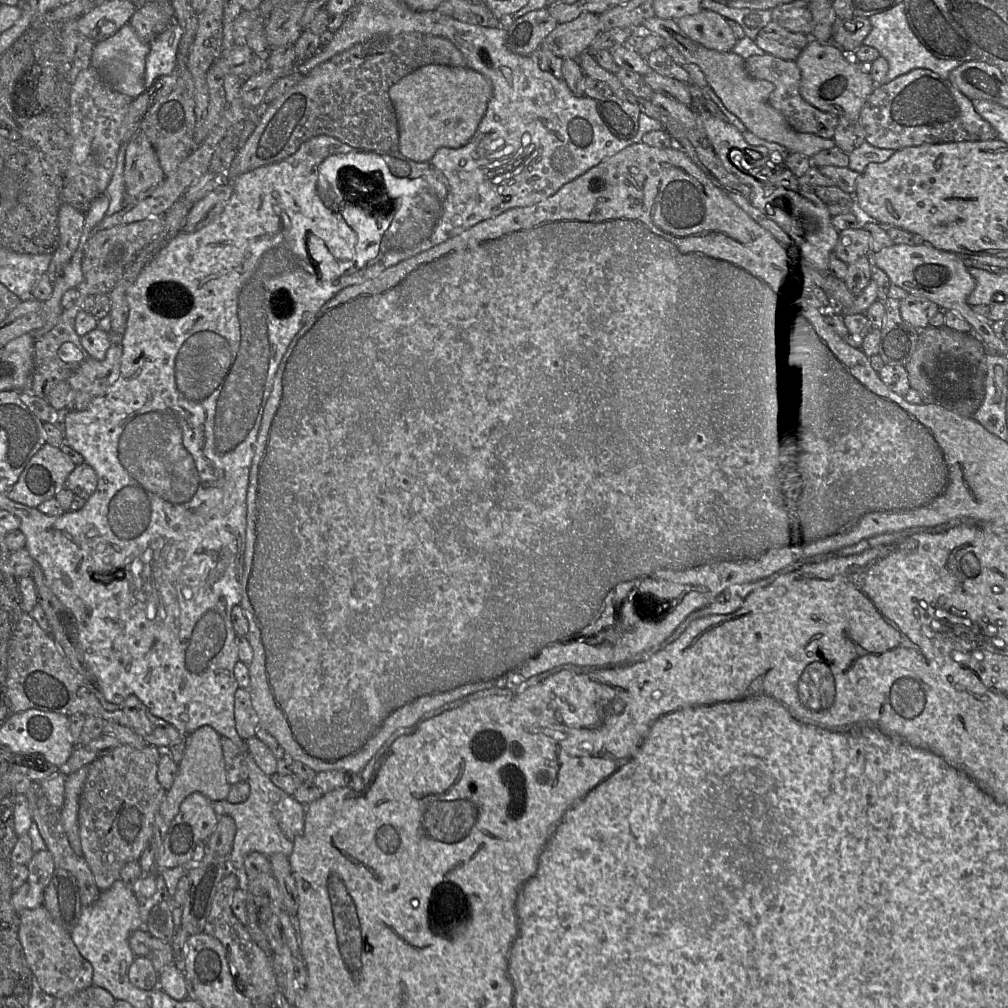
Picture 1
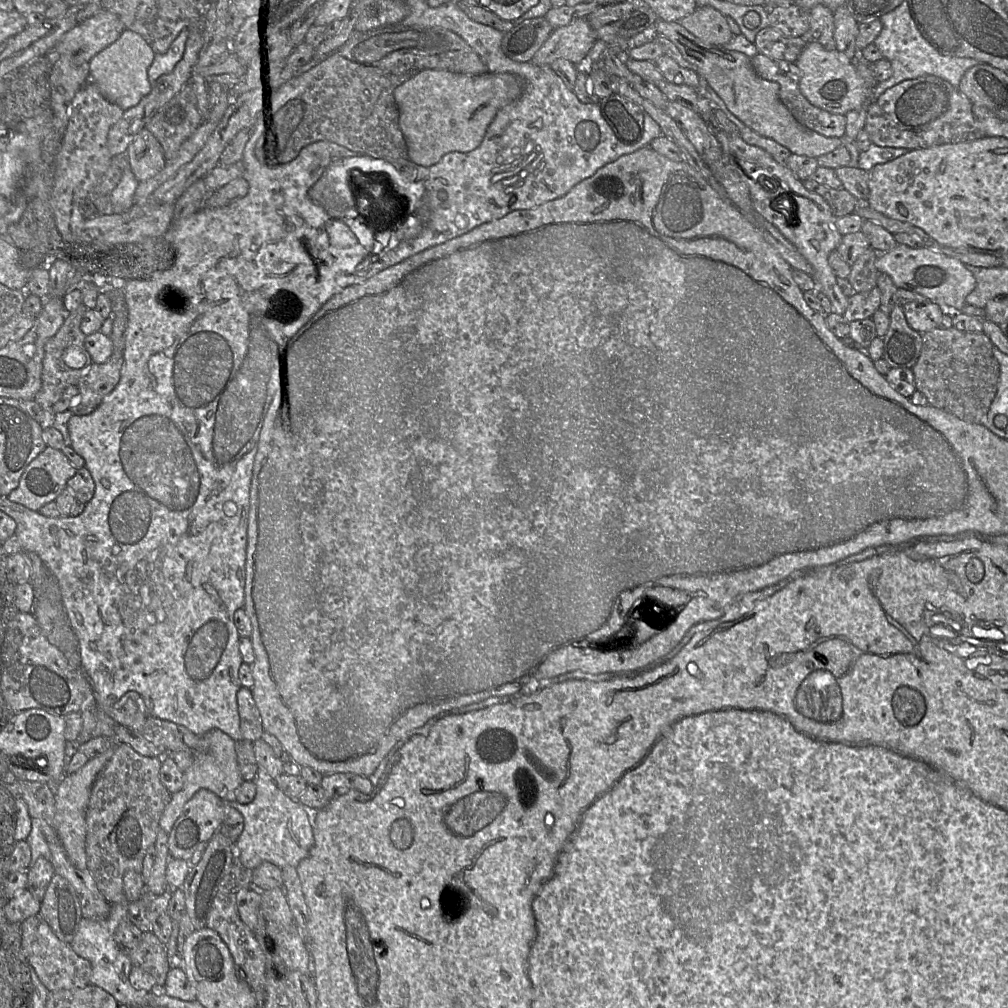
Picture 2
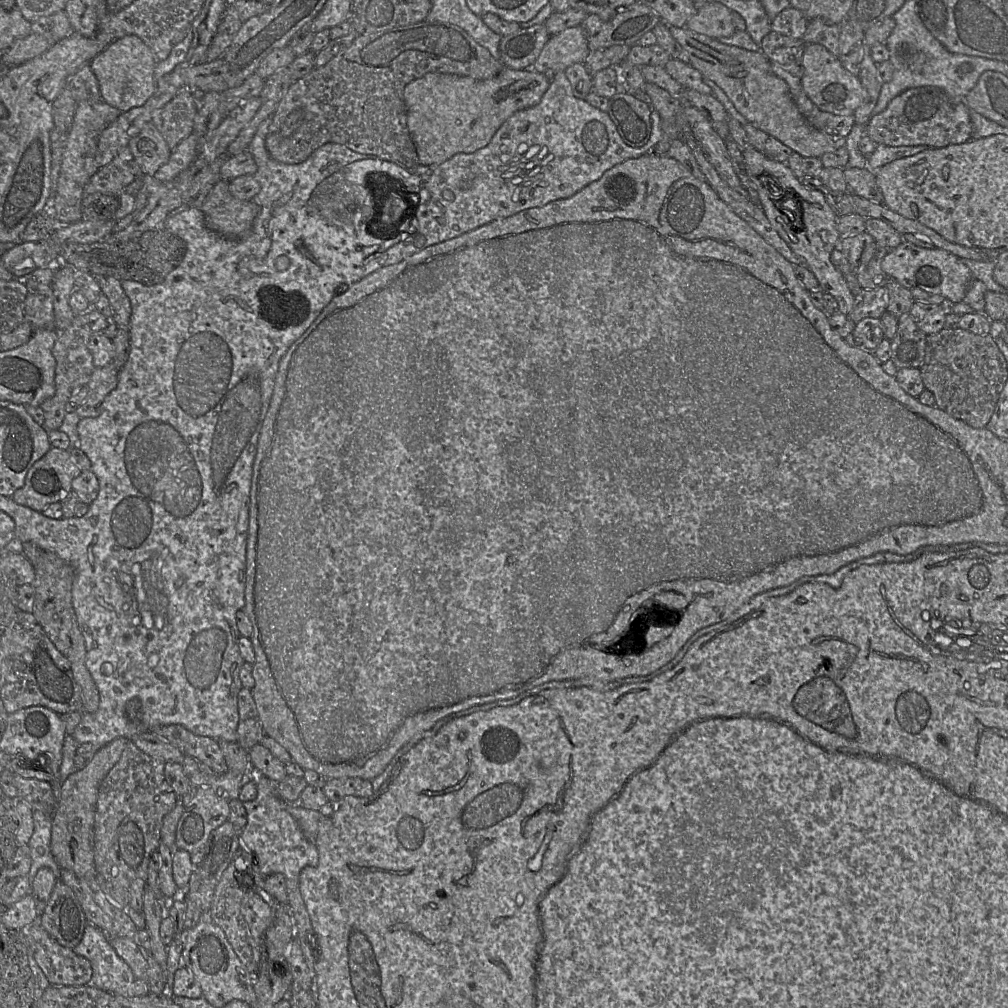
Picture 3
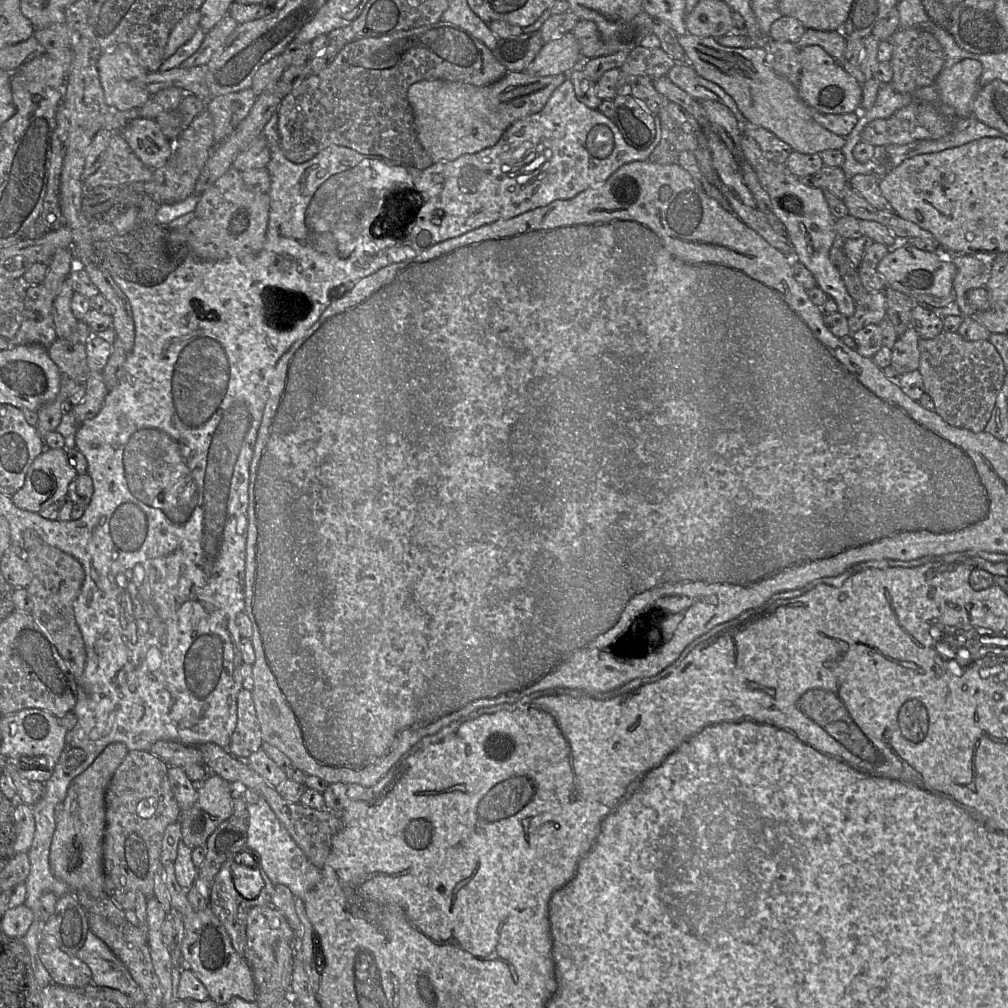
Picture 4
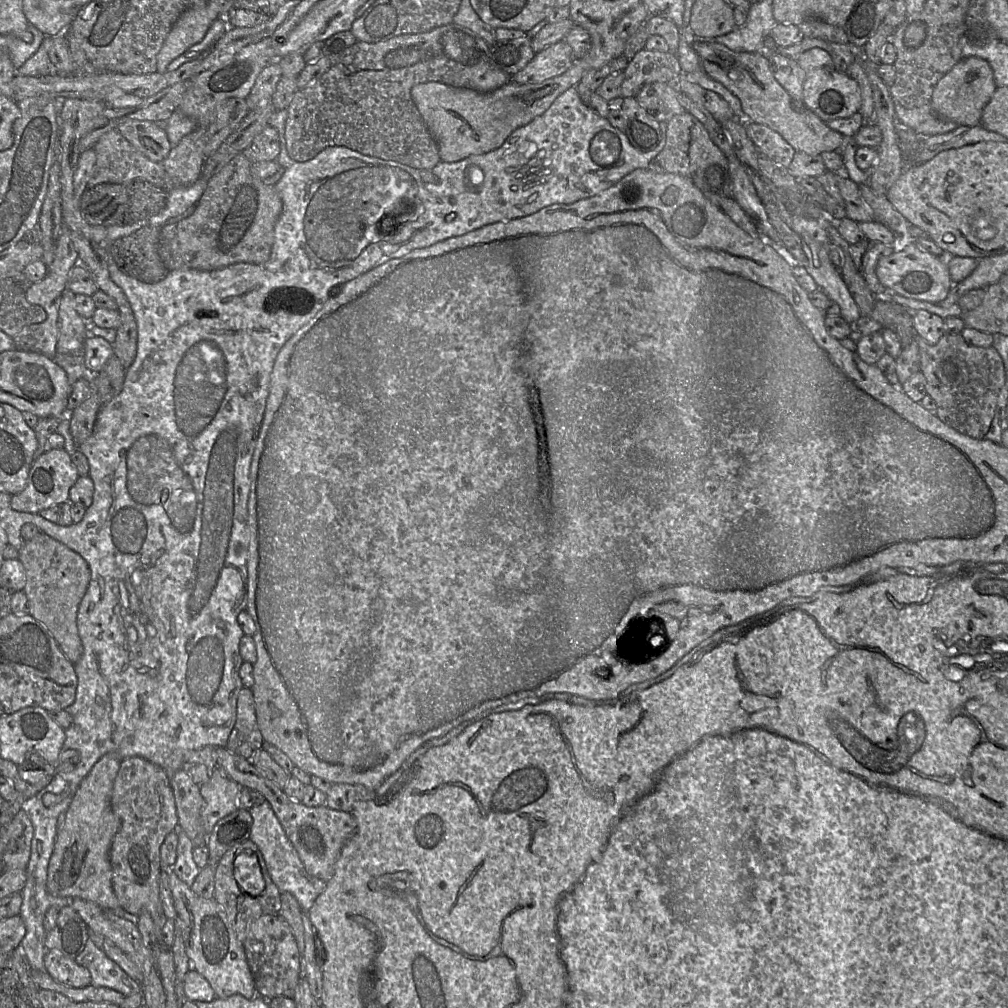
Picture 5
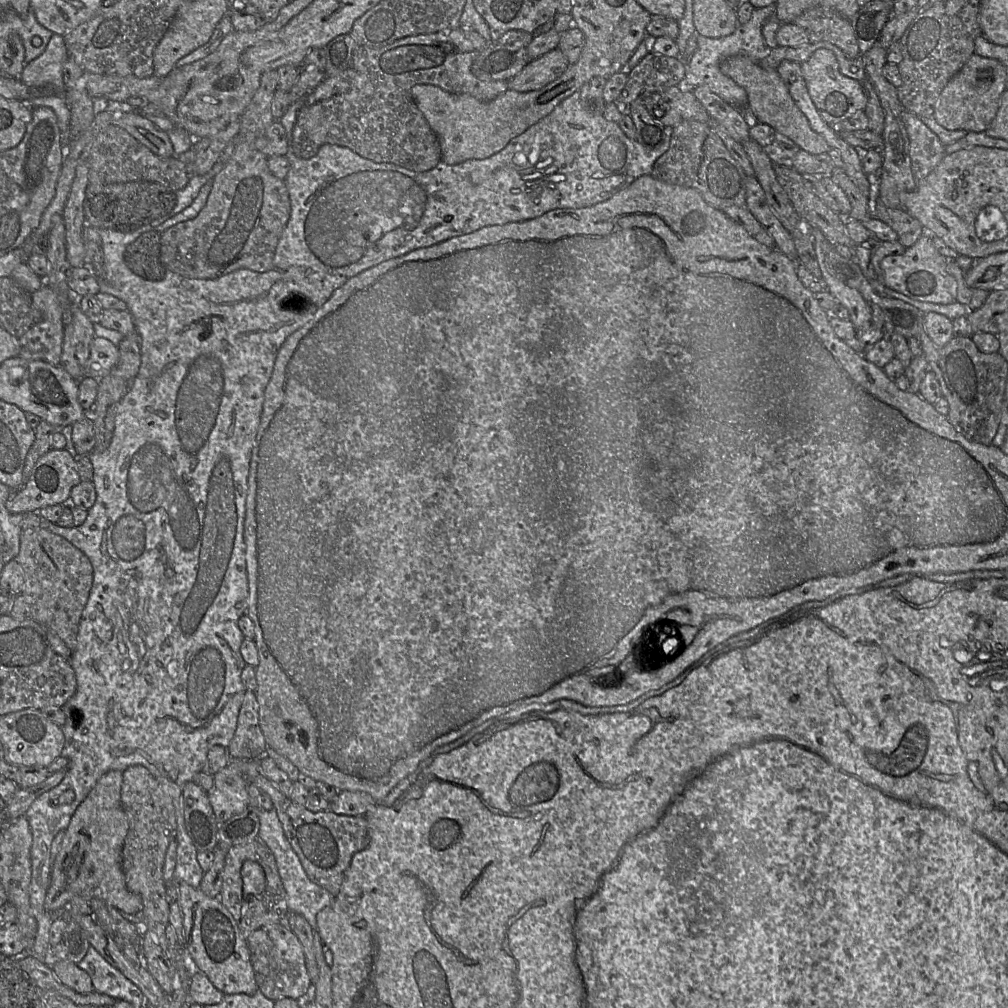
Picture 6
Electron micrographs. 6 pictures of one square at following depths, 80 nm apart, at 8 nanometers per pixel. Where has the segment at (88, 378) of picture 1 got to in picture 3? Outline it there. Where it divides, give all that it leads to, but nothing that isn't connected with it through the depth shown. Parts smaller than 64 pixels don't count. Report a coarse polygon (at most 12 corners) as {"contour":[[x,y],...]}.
{"contour":[[113,364],[95,367],[87,397],[74,411],[80,418],[99,415],[117,386]]}

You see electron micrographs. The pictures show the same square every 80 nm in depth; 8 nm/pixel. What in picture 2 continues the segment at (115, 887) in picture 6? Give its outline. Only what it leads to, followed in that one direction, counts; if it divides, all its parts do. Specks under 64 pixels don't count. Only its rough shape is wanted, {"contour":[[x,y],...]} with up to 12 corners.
{"contour":[[116,744],[66,774],[55,793],[54,829],[70,861],[87,869],[86,812]]}

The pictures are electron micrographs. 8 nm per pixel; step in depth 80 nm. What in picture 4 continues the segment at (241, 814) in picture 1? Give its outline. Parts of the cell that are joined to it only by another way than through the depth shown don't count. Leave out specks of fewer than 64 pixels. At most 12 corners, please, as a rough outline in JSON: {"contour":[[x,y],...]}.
{"contour":[[264,797],[247,803],[245,848],[304,899],[321,880]]}

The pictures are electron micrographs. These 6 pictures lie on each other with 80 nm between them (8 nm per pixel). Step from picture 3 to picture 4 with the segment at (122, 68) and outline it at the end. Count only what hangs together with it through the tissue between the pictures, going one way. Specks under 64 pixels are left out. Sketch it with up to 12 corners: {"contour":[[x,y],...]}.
{"contour":[[127,44],[102,52],[97,69],[106,104],[128,111],[151,97],[149,73]]}

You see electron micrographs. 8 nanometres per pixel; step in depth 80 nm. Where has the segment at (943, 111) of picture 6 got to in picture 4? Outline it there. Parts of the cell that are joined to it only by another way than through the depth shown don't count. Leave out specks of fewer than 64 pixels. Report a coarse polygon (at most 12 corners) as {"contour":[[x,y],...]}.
{"contour":[[963,59],[934,84],[958,118],[973,115],[982,64]]}

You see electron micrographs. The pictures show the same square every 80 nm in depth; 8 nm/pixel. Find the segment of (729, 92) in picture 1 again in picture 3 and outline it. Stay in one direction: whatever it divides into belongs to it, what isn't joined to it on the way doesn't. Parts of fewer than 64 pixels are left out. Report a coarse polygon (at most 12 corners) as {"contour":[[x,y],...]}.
{"contour":[[686,27],[691,67],[793,152],[845,146],[806,120],[761,52]]}

